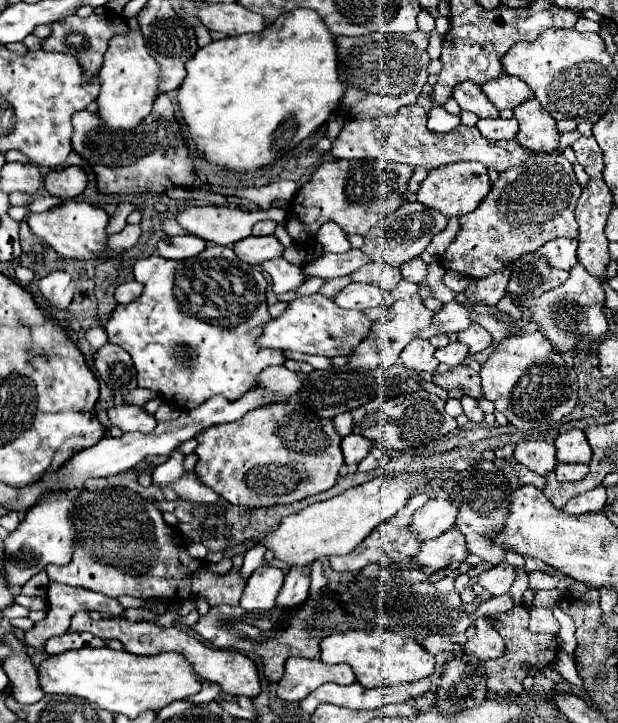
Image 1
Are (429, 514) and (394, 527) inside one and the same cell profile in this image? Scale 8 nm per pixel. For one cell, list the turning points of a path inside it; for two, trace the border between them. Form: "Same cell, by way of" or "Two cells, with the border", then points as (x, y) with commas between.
Two cells, with the border (424, 541), (415, 533), (412, 533), (411, 524), (413, 514), (430, 499)

